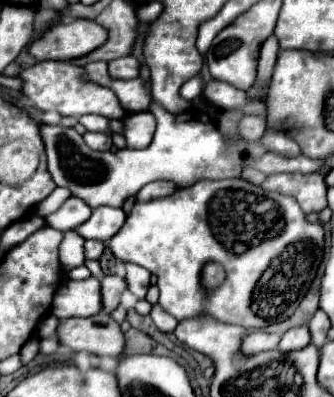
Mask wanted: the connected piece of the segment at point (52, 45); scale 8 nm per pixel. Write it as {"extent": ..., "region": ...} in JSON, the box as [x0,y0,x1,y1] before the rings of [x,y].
{"extent":[27,19,107,61],"region":[[[77,19],[73,23],[53,25],[37,35],[27,45],[27,53],[37,61],[69,61],[97,49],[105,39],[107,31],[101,25],[89,19]]]}

